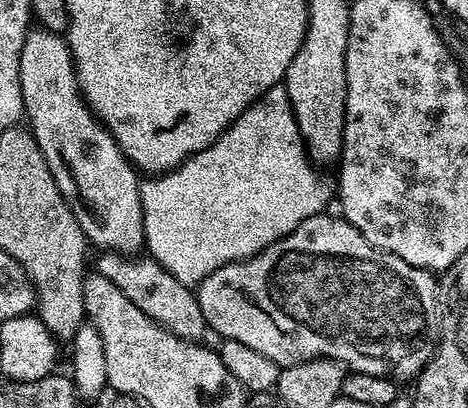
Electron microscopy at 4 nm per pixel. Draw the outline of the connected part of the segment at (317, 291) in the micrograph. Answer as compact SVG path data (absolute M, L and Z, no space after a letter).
M319 214L308 218L304 222L300 222L300 226L296 226L296 230L292 230L284 238L272 242L256 255L249 256L246 260L233 260L231 264L220 266L220 270L208 274L208 278L204 278L196 286L196 295L200 310L206 319L206 327L211 333L219 332L222 340L235 340L244 342L244 346L252 346L252 350L264 354L264 358L272 358L272 362L276 362L282 368L309 360L335 360L337 364L342 365L343 369L350 372L383 376L386 380L395 382L413 381L422 373L423 366L434 355L436 337L440 332L439 281L436 279L435 273L429 272L427 268L417 268L404 262L404 258L396 258L396 254L381 252L376 246L372 246L368 242L368 238L364 238L364 234L360 234L360 230L356 230L356 226L349 224L341 215L330 215Z

